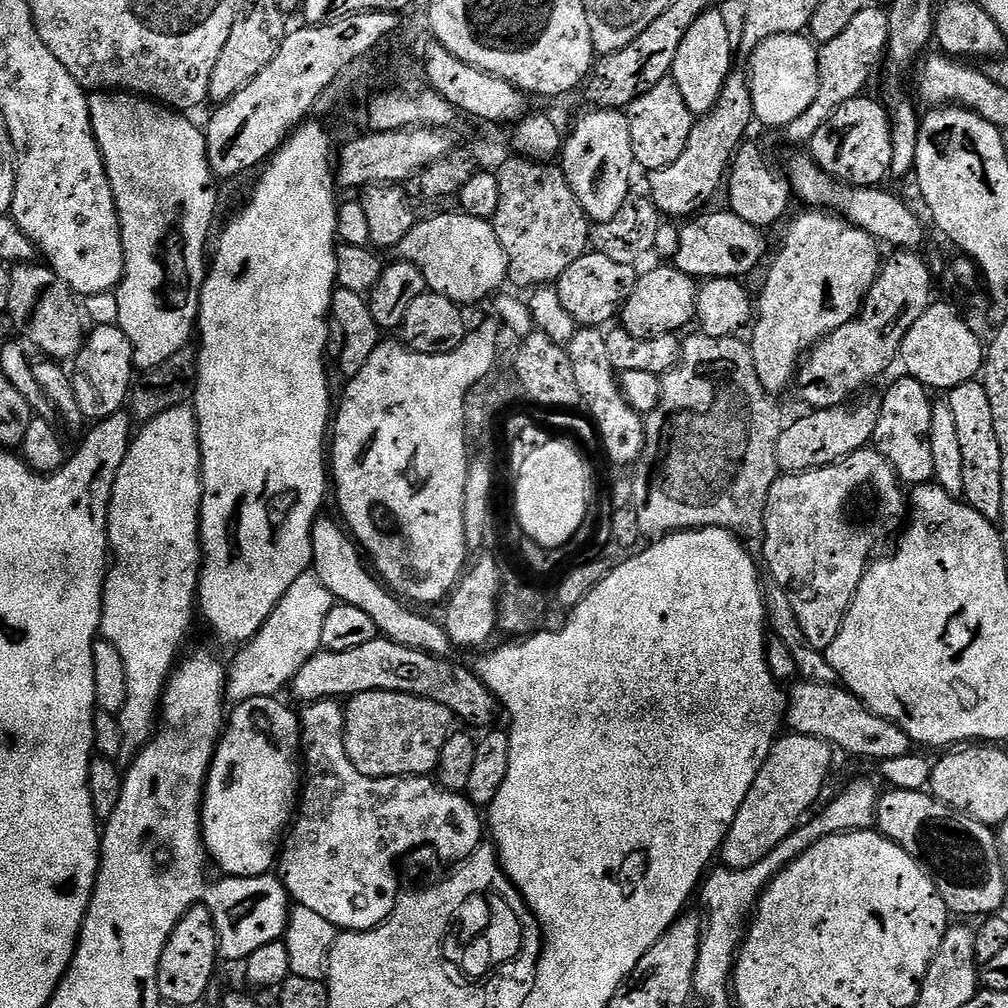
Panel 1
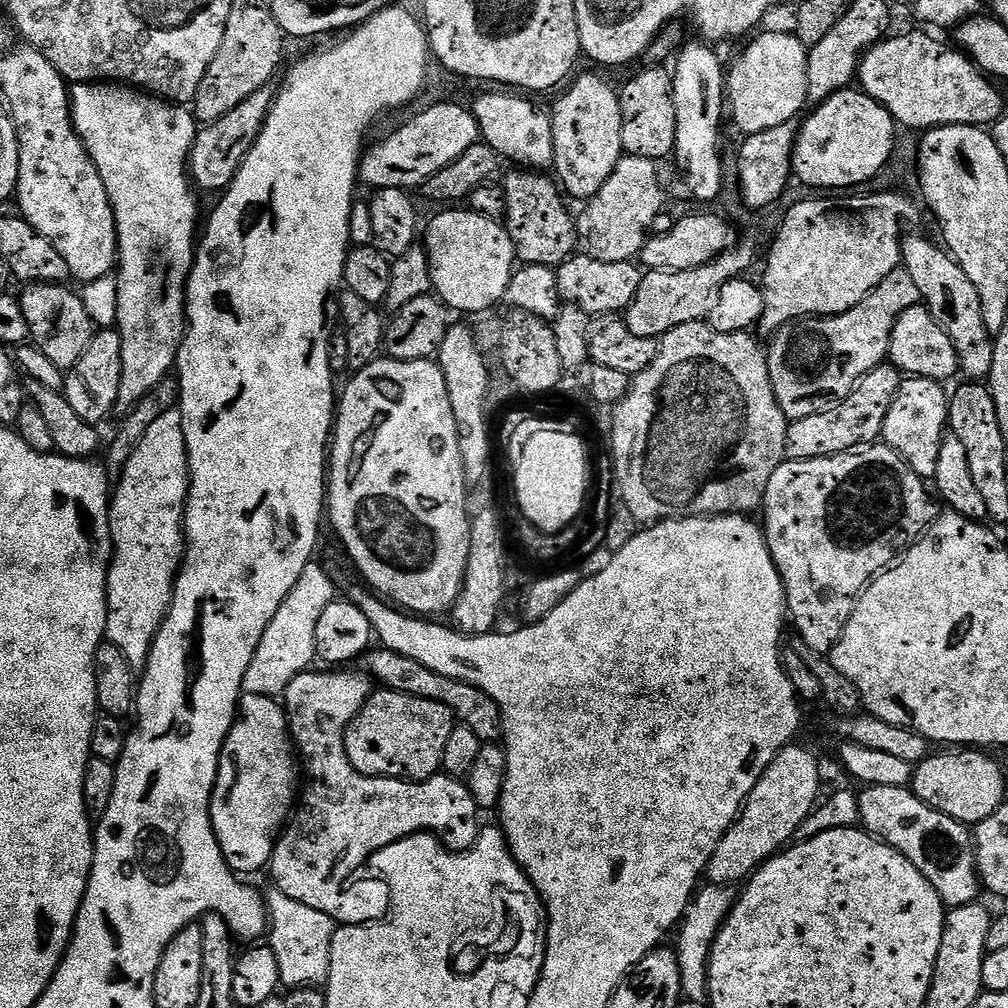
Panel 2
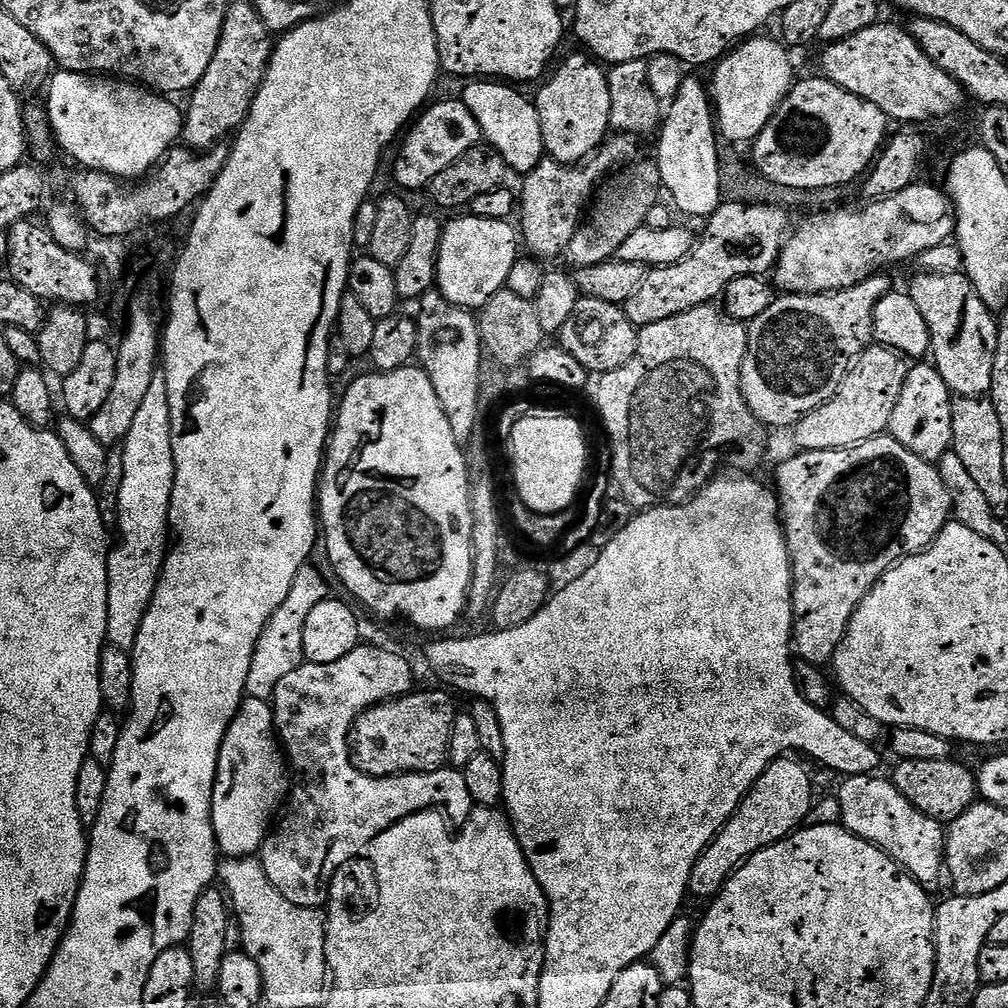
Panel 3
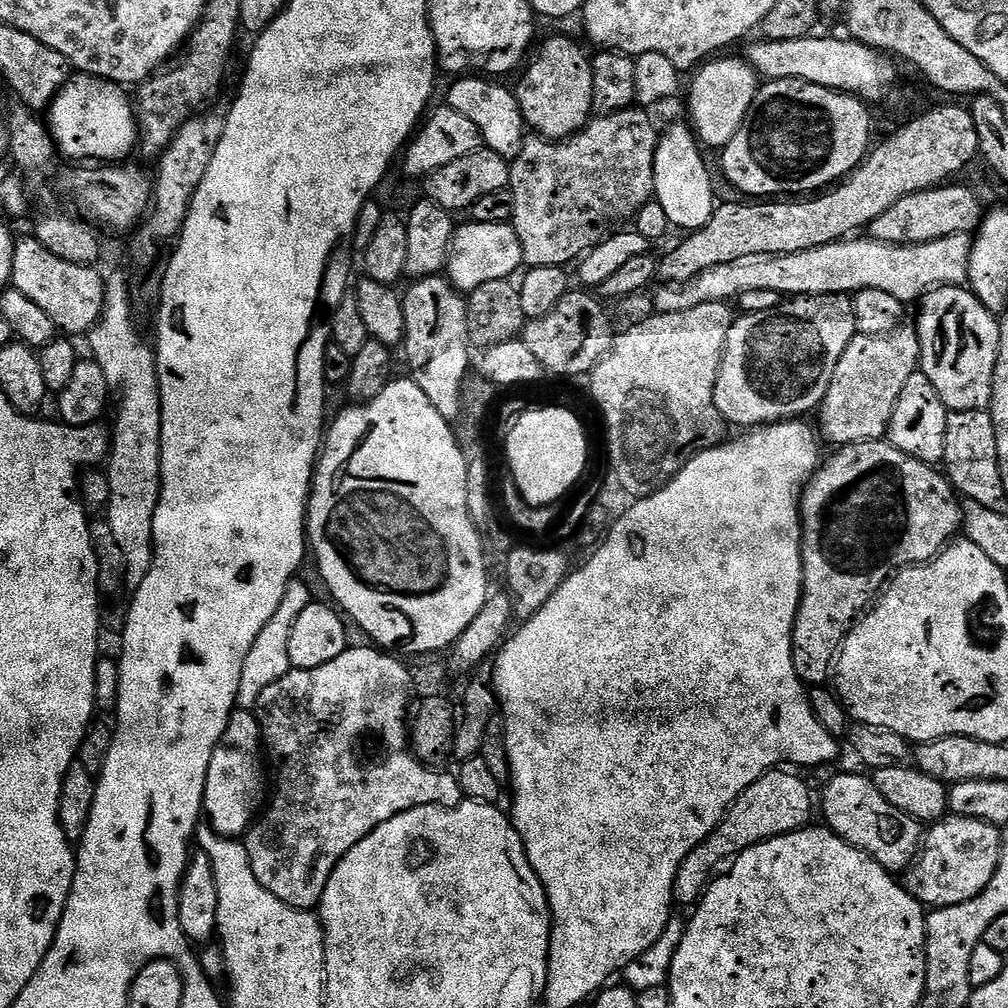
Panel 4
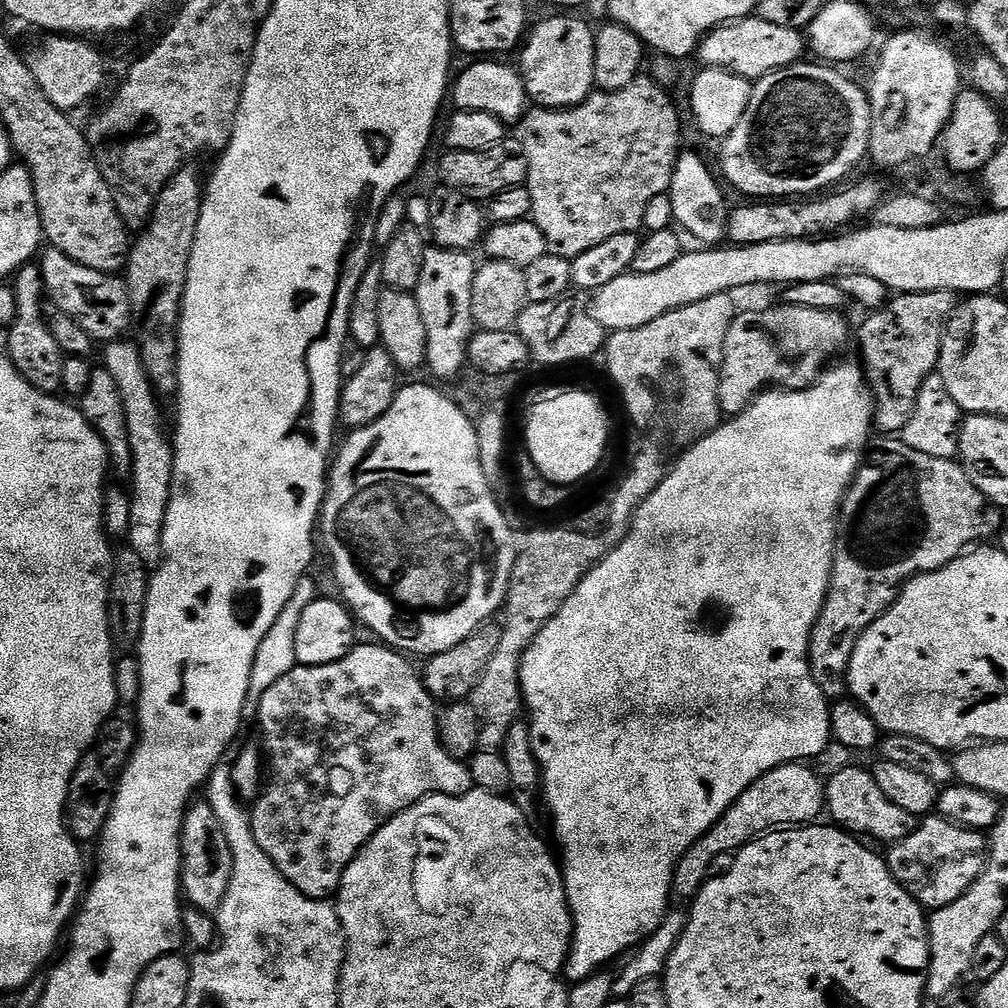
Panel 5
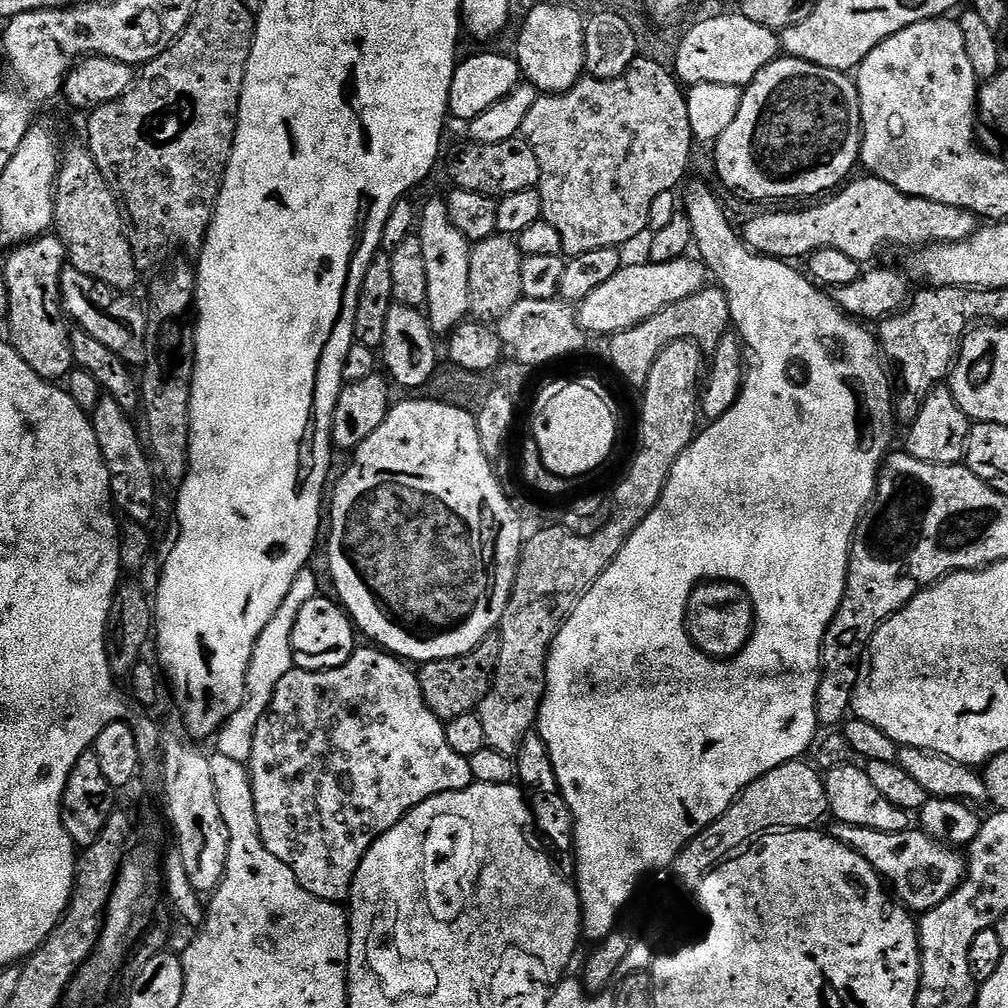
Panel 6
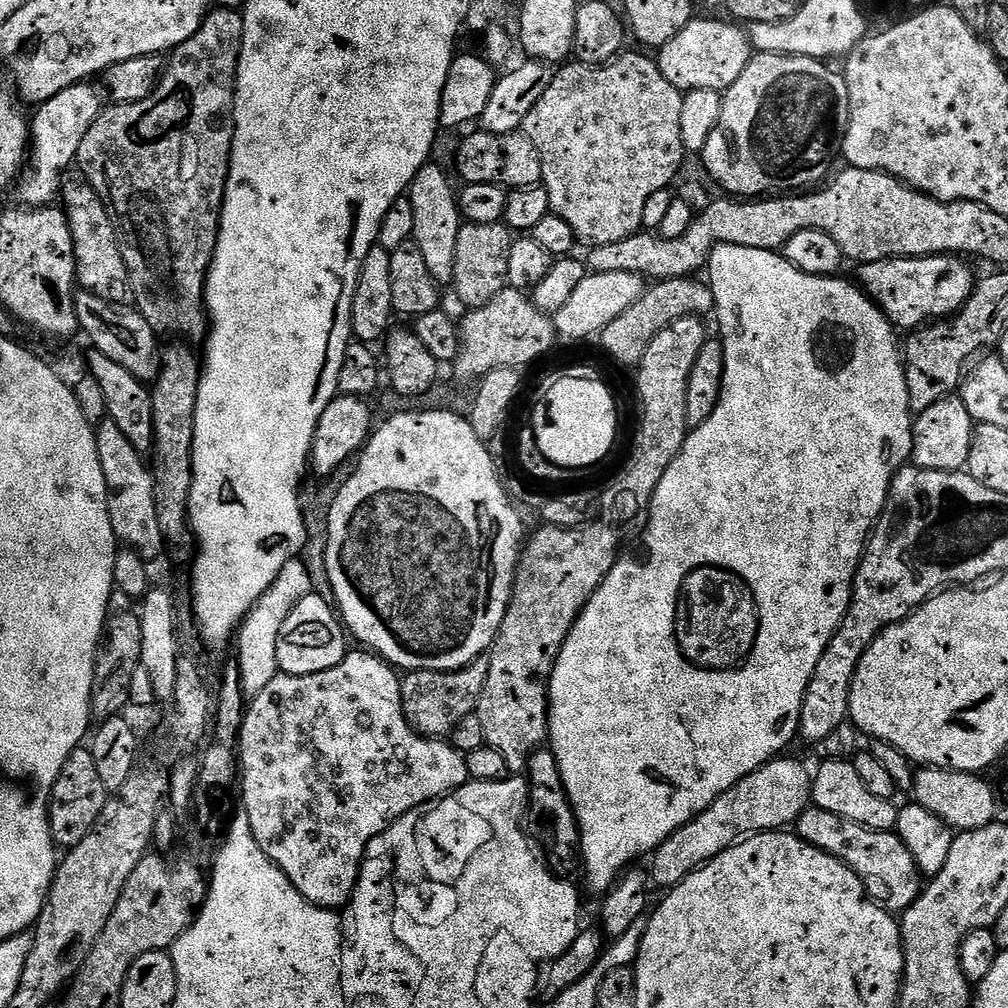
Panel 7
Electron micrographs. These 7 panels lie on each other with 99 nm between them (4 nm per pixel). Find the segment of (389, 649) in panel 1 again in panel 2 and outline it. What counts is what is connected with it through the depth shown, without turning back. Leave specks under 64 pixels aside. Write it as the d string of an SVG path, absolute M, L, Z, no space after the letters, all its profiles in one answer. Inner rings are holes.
M383 646L373 647L363 657L362 663L365 664L363 667L367 675L385 689L426 698L430 702L442 702L442 706L449 708L457 721L473 731L481 741L496 742L503 737L504 723L498 710L498 702L494 702L494 698L490 698L490 694L486 694L478 686L470 686L466 682L446 678L442 674L434 674L434 670L426 670L422 662L414 662L414 658L402 658L402 654L394 654Z

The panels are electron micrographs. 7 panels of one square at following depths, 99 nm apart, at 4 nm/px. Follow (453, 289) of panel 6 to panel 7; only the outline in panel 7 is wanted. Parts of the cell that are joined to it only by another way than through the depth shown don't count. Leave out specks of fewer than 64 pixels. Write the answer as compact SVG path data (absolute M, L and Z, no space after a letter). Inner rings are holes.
M435 162L424 165L406 193L410 206L414 206L414 234L412 240L422 250L422 258L437 284L451 285L454 274L454 253L458 246L458 230L462 223L457 189L452 189L448 176Z

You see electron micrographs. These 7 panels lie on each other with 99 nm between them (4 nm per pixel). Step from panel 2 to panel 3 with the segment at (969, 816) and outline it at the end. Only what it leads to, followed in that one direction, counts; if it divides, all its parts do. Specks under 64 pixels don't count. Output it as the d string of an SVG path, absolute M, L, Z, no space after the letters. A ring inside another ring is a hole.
M956 758L940 761L900 760L897 768L890 773L892 785L901 792L922 814L941 822L958 819L967 808L978 800L976 772L959 764Z

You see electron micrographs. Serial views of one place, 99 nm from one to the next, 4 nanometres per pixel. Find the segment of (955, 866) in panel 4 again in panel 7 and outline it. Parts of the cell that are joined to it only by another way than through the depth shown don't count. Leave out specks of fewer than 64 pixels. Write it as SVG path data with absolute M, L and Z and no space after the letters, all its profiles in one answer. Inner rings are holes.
M809 806L796 819L794 831L807 844L814 845L818 850L838 858L864 884L869 898L879 908L893 914L903 914L922 893L922 873L916 859L910 854L906 842L897 836L895 831L883 832L870 830L858 822L850 822L850 818L842 818L838 814L830 814L830 810L822 810Z

